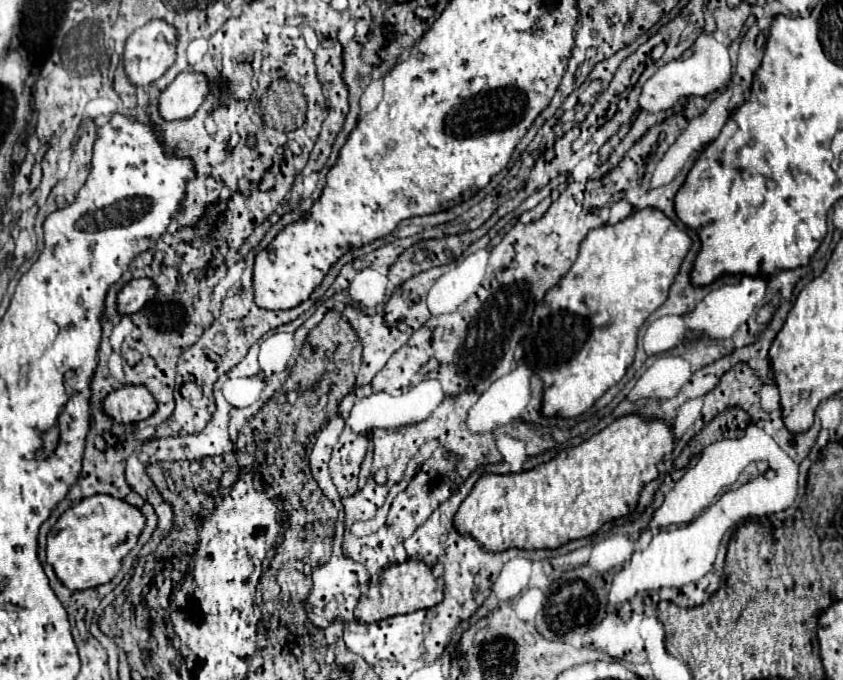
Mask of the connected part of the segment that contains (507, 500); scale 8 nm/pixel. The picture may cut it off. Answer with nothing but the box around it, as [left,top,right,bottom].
[453,415,675,553]

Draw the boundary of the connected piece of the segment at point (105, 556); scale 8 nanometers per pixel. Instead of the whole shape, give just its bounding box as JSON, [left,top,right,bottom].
[47,495,145,591]

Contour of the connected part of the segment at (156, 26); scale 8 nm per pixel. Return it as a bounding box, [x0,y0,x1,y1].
[123,19,177,85]

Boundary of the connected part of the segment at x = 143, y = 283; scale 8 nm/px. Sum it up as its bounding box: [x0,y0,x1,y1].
[117,279,157,315]

